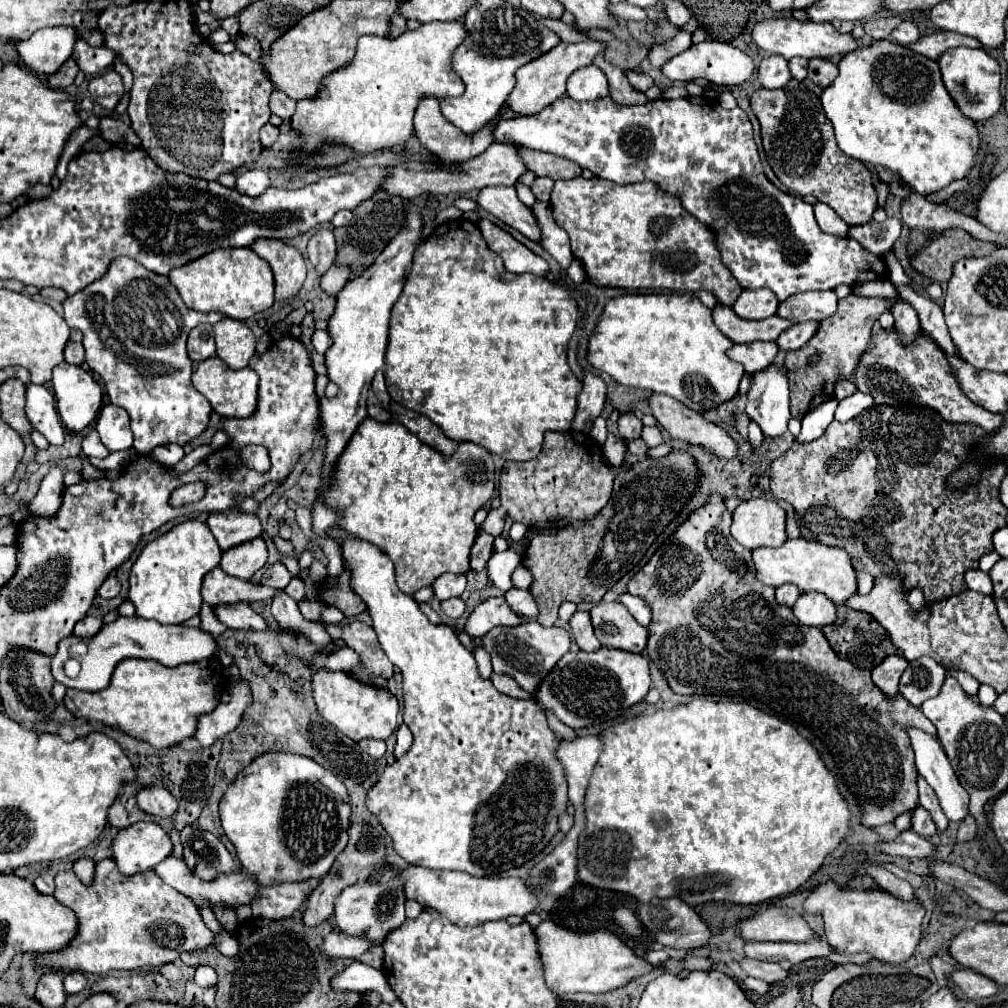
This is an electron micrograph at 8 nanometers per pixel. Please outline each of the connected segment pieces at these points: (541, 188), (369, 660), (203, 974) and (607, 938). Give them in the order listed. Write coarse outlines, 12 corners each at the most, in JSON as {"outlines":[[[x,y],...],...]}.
{"outlines":[[[535,178],[531,190],[537,200],[549,202],[551,178]],[[365,622],[325,624],[333,638],[351,646],[363,662],[353,672],[365,684],[369,674],[393,676],[393,664]],[[199,966],[195,982],[201,988],[215,986],[217,976],[213,968]],[[541,922],[551,992],[611,992],[651,968],[615,934]]]}

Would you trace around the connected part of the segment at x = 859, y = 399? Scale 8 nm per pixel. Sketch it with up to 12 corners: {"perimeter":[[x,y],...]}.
{"perimeter":[[863,392],[839,402],[835,420],[847,422],[873,404]]}

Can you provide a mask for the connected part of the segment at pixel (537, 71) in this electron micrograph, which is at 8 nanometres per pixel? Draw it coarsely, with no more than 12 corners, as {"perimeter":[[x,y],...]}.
{"perimeter":[[559,42],[517,70],[511,112],[537,114],[565,96],[567,78],[605,50]]}

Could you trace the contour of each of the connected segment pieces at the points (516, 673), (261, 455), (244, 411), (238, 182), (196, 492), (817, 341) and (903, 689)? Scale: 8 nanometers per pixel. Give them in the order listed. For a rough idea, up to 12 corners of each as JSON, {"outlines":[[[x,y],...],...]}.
{"outlines":[[[537,620],[481,638],[493,672],[529,694],[569,650],[565,628]],[[243,446],[239,458],[259,474],[271,468],[269,452],[261,446]],[[221,358],[193,370],[193,386],[225,418],[255,412],[259,376]],[[245,170],[235,178],[235,190],[259,196],[269,186],[263,170]],[[185,484],[175,490],[171,504],[201,500],[207,484]],[[849,294],[787,352],[793,418],[835,396],[887,300]],[[933,658],[909,662],[899,692],[921,706],[939,694],[947,670]]]}

